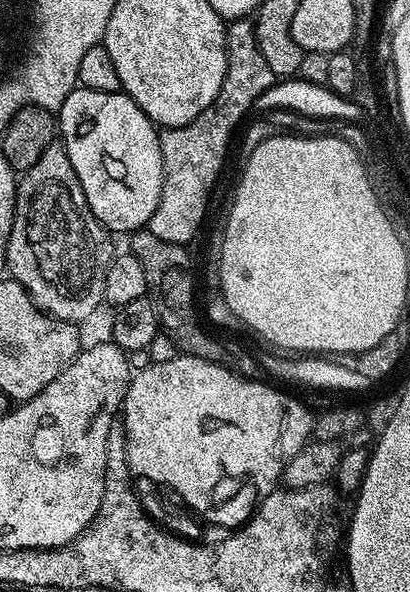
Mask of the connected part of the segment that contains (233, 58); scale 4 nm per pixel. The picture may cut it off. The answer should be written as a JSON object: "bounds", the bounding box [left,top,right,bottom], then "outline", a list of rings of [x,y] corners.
{"bounds":[149,18,277,246],"outline":[[[247,18],[234,19],[227,26],[225,80],[221,84],[221,92],[217,92],[213,104],[209,104],[209,108],[205,108],[205,112],[201,112],[201,116],[197,116],[197,120],[193,120],[189,124],[169,126],[159,130],[159,147],[163,157],[163,187],[161,188],[161,200],[149,223],[149,229],[153,232],[153,236],[157,236],[157,240],[177,246],[187,246],[194,240],[195,233],[203,226],[203,217],[207,214],[207,201],[211,198],[211,189],[214,188],[215,181],[218,180],[219,173],[223,170],[223,161],[227,158],[227,149],[231,146],[231,137],[234,136],[239,121],[247,113],[252,113],[257,96],[261,96],[261,92],[269,89],[276,80],[277,76],[271,71],[269,64],[265,64],[265,56],[261,56],[261,52],[257,48],[254,25]]]}

